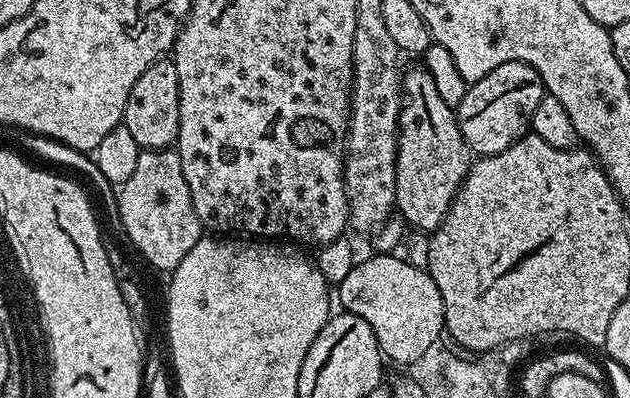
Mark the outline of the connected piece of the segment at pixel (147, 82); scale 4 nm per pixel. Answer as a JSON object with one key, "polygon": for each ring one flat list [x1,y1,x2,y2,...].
{"polygon":[[163,58,152,62,140,78,136,78,136,86,132,86,132,94,128,94,128,102,124,106,122,122,142,150,152,148,174,148,178,142,180,130,180,77,176,75,173,59]]}

